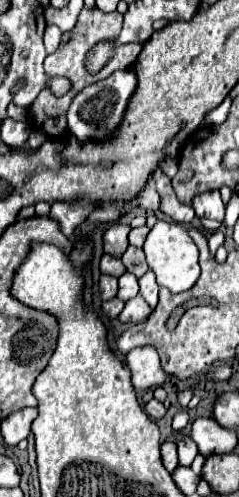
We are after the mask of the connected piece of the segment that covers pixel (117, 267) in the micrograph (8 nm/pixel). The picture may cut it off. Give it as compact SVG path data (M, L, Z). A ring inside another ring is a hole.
M103 255L101 259L101 273L107 273L107 275L113 275L113 277L121 277L125 273L125 265L121 259L117 257L111 257L111 255Z

